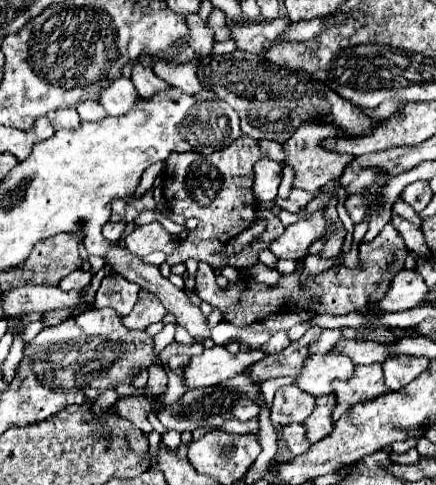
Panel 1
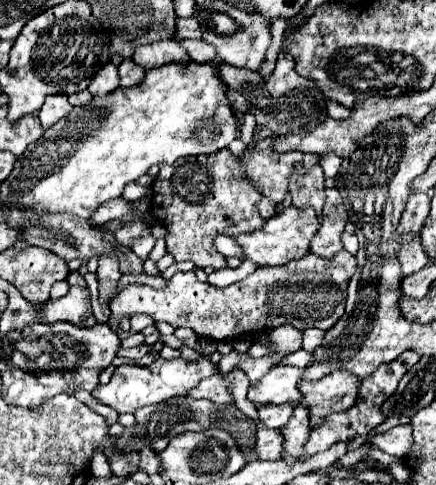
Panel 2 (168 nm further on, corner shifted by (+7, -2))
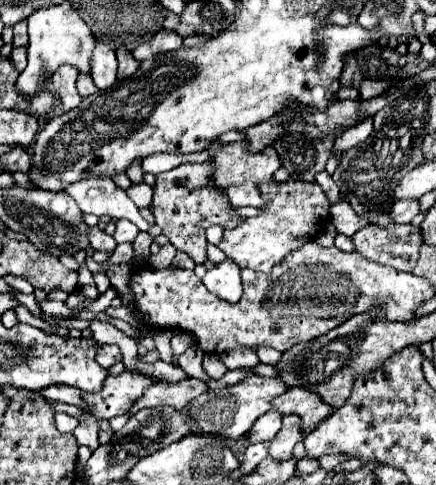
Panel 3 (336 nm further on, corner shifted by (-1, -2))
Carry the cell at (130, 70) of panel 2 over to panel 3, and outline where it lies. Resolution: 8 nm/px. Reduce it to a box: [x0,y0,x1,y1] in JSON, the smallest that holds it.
[116,47,140,79]

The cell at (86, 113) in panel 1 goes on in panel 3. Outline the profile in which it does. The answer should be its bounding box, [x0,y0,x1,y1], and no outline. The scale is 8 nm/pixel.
[78,75,98,97]

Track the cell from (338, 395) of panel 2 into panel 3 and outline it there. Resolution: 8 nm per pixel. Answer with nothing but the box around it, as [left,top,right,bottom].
[272,387,332,427]

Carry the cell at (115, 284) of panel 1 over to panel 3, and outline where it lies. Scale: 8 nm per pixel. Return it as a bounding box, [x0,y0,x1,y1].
[90,227,116,255]

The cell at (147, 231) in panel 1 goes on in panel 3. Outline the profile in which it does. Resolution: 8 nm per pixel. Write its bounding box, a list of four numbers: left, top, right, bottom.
[114,219,138,243]

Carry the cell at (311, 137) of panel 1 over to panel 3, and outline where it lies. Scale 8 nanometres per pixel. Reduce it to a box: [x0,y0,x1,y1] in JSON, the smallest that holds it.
[212,143,282,209]

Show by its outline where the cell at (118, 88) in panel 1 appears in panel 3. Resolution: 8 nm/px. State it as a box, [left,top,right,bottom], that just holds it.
[90,43,118,89]

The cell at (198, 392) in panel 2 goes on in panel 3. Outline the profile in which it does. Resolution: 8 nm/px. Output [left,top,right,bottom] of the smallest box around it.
[130,379,208,415]

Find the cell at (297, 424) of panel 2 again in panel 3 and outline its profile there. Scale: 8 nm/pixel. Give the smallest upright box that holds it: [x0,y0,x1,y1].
[268,415,304,461]

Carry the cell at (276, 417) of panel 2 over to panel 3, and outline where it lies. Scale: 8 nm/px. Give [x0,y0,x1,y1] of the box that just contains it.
[250,411,282,443]

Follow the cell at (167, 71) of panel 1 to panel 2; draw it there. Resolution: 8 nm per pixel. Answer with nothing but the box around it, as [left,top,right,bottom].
[132,39,188,69]

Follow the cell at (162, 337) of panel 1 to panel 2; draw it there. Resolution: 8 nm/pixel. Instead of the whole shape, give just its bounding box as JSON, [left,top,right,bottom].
[116,343,150,362]

